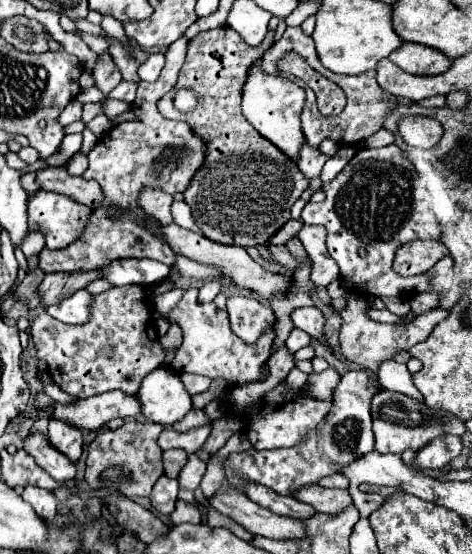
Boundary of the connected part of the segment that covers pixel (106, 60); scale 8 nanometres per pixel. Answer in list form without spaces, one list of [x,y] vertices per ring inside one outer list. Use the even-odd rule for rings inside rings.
[[[101,53],[99,59],[97,59],[97,65],[93,69],[93,77],[95,77],[95,83],[97,87],[109,95],[119,83],[121,83],[121,71],[117,69],[117,65],[113,63],[111,55],[109,53]]]

